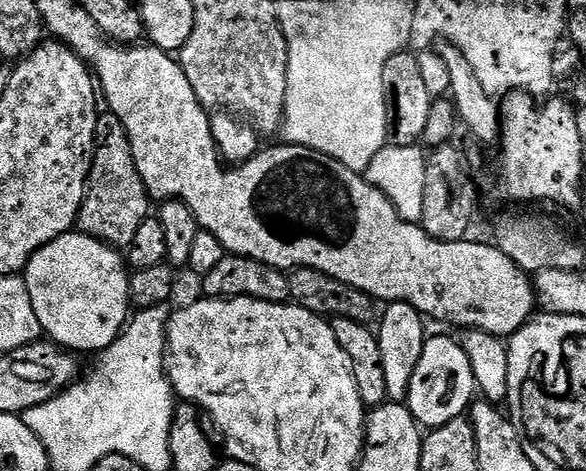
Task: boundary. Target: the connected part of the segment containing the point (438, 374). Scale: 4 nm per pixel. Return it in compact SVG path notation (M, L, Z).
M428 336L421 359L413 371L413 383L405 402L420 426L428 430L441 428L445 423L464 416L476 397L473 367L469 367L469 355L465 355L462 344L456 338L454 341L451 337Z

